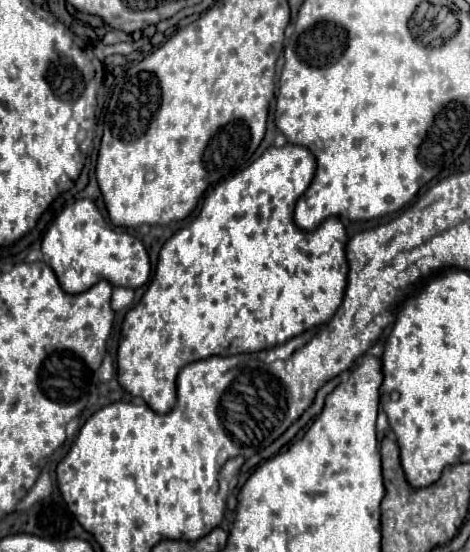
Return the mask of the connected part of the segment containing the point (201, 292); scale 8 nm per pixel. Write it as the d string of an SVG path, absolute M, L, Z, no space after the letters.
M286 144L282 148L270 146L258 160L254 160L248 168L245 168L231 177L220 181L210 190L210 194L204 200L204 206L200 210L200 214L196 216L196 220L182 228L180 232L176 232L160 250L160 260L156 266L156 276L152 280L152 284L148 286L146 294L142 296L140 304L136 304L124 318L122 324L122 338L118 344L118 382L132 394L132 396L142 396L146 400L146 404L158 412L158 414L168 414L174 404L176 404L176 376L180 372L182 366L196 362L196 360L204 360L210 356L234 356L234 354L252 354L252 352L260 352L260 350L268 350L274 346L284 344L286 340L314 328L320 324L326 324L336 308L342 304L342 296L346 290L346 282L348 282L348 260L346 260L346 244L348 244L348 234L344 224L340 222L338 217L330 217L320 224L316 230L312 232L304 232L294 224L294 206L296 200L302 196L302 192L308 188L308 184L314 178L314 170L316 170L316 158L312 156L312 152L304 146L296 146L296 144Z

